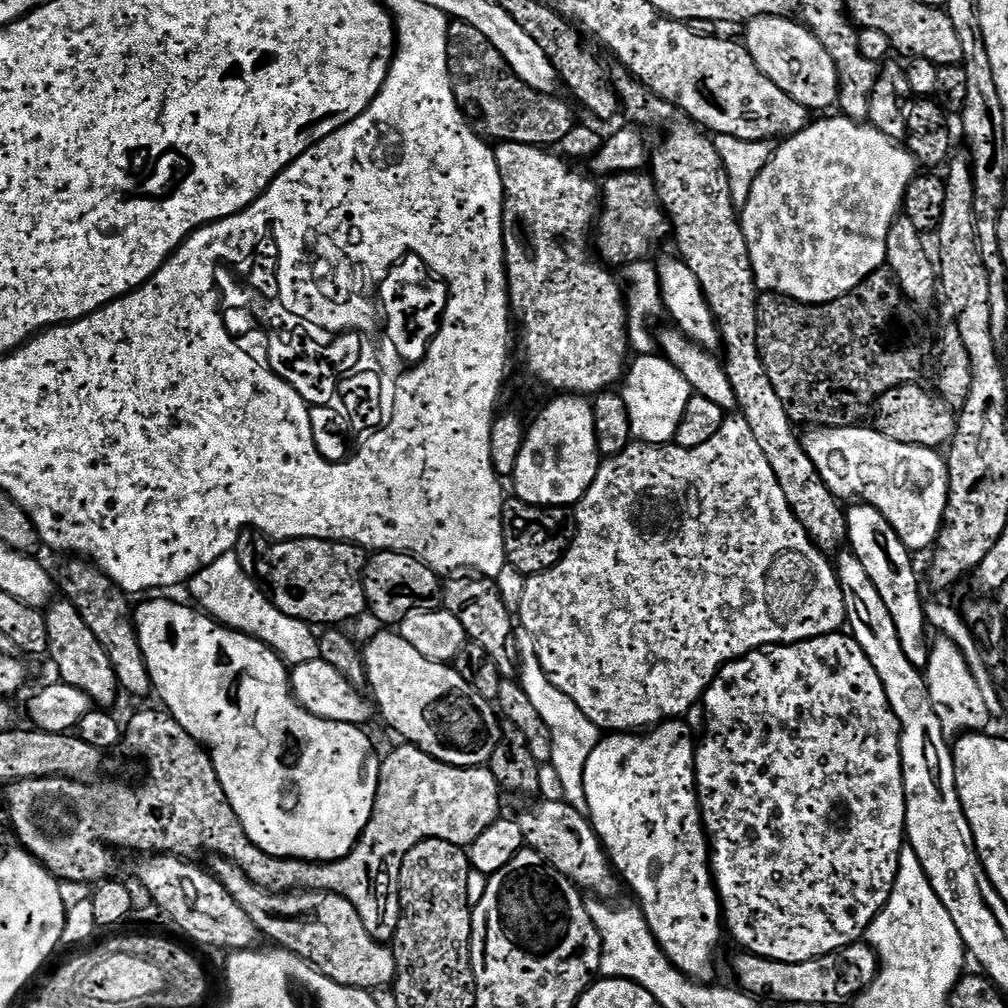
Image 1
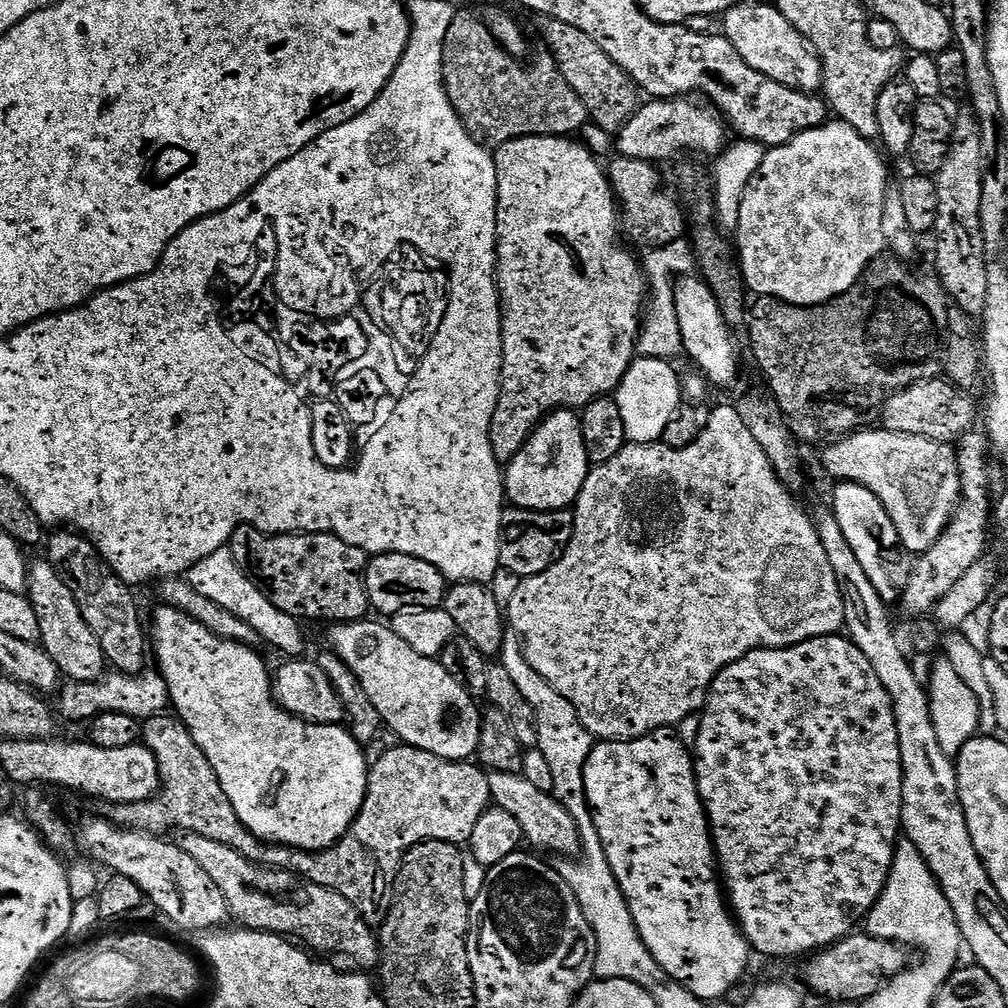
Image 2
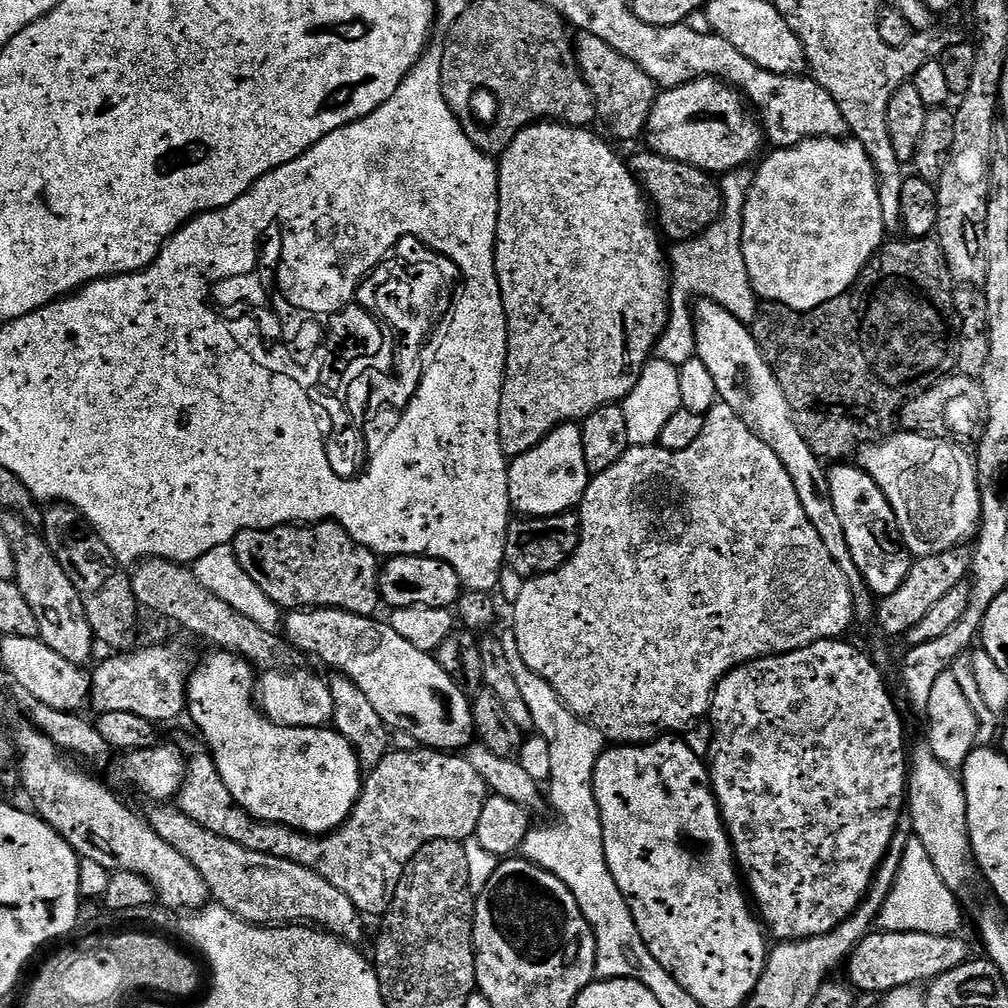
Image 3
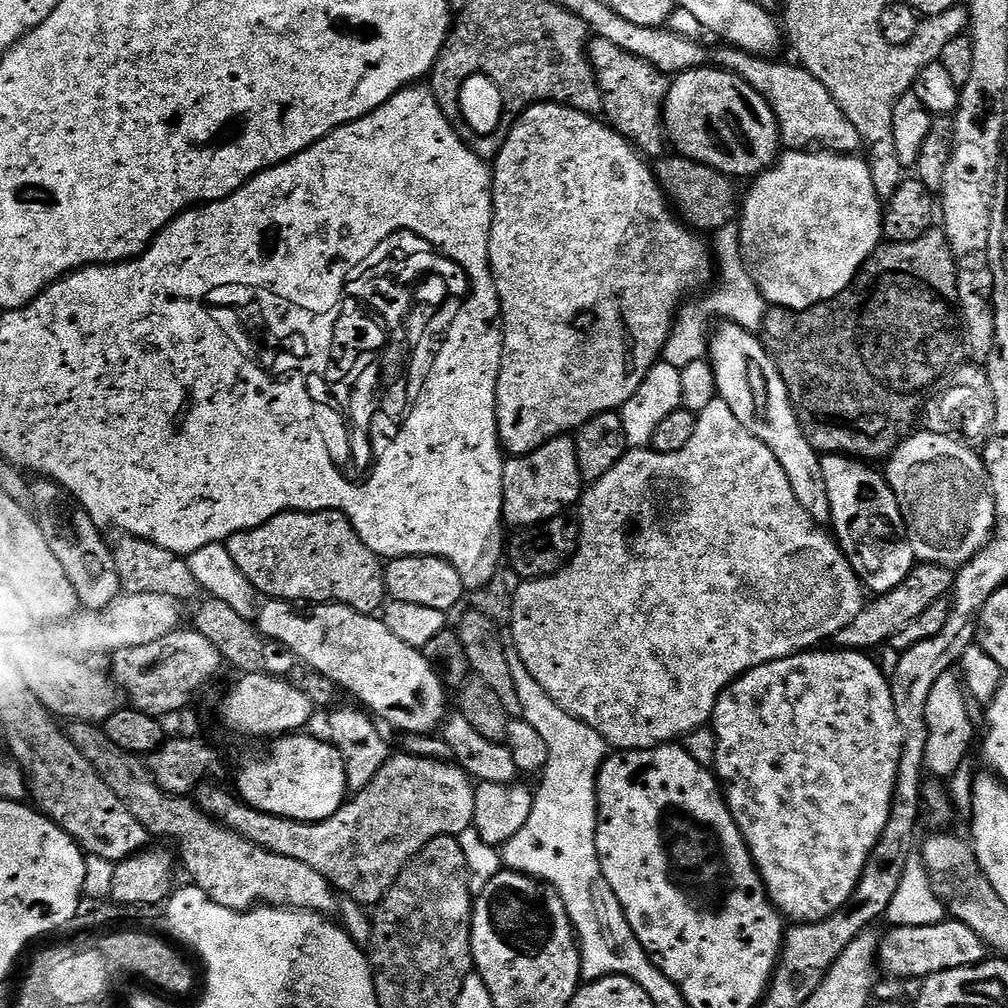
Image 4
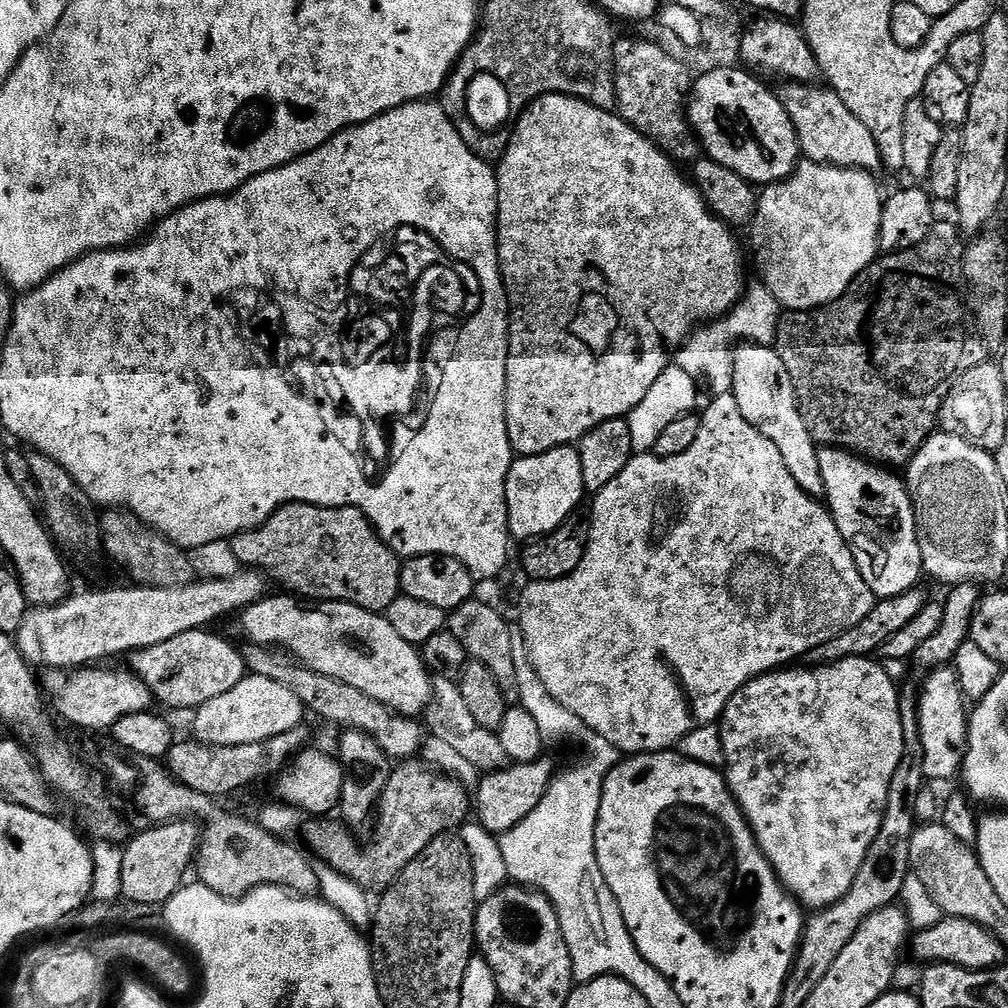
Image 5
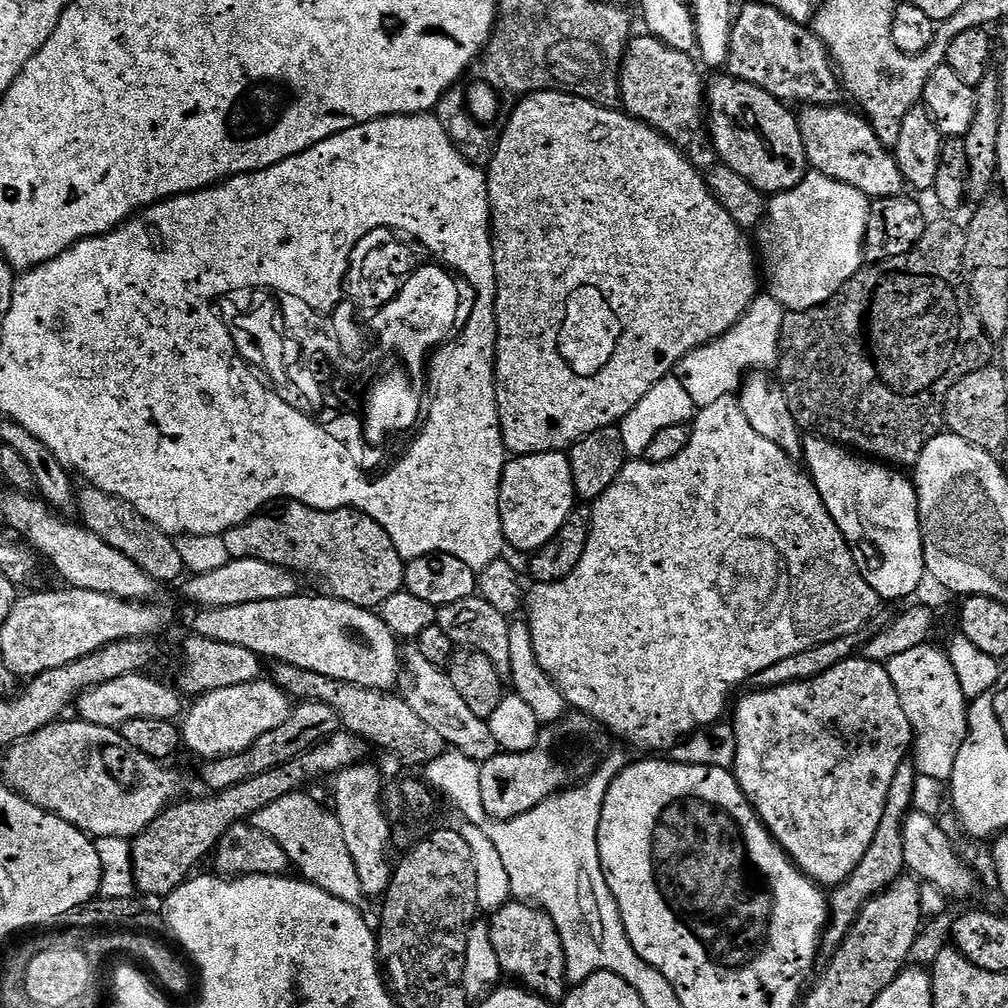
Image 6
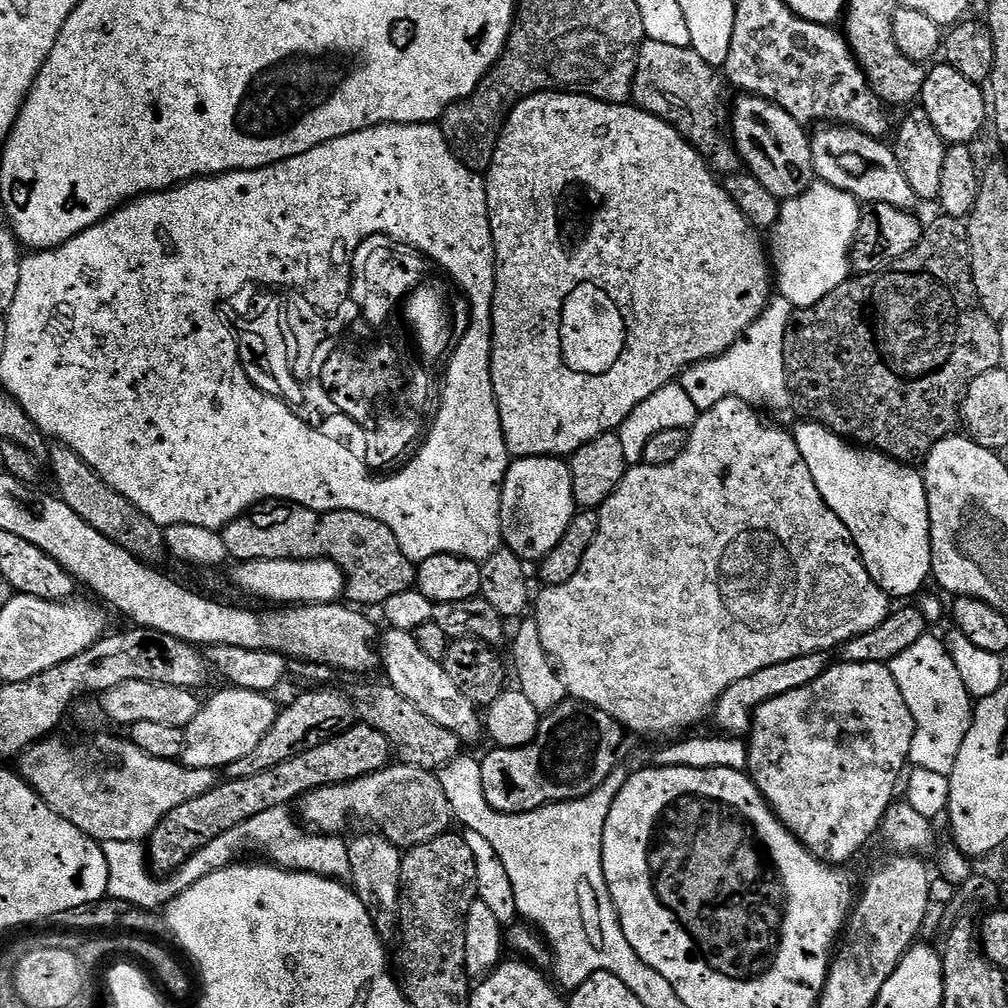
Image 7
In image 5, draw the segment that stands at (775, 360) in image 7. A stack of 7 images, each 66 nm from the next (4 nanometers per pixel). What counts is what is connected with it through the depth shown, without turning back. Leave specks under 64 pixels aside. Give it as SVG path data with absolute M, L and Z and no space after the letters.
M763 286L749 287L737 305L723 318L717 318L697 327L692 335L675 349L675 367L686 370L701 385L708 384L709 393L728 394L732 390L732 353L741 342L768 346L776 339L776 327L782 315L782 306Z

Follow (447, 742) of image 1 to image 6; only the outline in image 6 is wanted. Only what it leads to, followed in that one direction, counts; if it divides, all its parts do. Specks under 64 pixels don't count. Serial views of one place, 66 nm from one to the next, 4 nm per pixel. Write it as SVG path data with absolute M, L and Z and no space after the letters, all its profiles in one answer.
M301 594L274 598L270 602L246 602L246 606L204 608L195 613L191 631L197 636L214 638L216 642L230 642L230 646L246 646L246 650L254 650L254 654L265 661L293 664L302 670L314 670L314 674L326 674L342 682L375 688L377 692L392 692L395 684L402 680L402 648L396 645L398 637L375 611L323 595Z

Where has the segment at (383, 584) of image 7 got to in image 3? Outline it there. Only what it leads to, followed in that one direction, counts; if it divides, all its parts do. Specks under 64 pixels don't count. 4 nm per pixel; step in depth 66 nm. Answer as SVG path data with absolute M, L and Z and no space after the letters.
M341 524L247 528L233 538L231 546L242 570L282 610L337 608L375 617L382 608L381 561L375 552L354 542Z

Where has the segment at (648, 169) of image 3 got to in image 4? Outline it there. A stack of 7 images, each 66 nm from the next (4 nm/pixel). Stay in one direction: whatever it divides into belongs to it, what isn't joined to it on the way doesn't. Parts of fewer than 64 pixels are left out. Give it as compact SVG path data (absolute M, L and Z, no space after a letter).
M665 154L655 161L654 171L656 181L674 205L675 211L697 233L715 234L719 228L725 228L737 219L738 196L736 200L736 188L732 185L735 183L718 170L679 154Z

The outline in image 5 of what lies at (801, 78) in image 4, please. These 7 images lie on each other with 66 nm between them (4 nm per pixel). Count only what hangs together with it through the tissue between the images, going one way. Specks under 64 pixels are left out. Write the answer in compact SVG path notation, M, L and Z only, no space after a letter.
M788 82L783 87L784 89L779 89L778 95L796 131L801 153L807 159L813 160L815 164L833 164L839 168L863 168L864 171L870 173L875 173L876 167L878 169L881 167L882 161L878 154L878 144L871 137L870 130L866 130L866 126L862 126L862 122L858 122L858 118L854 118L854 114L850 114L846 102L842 102L842 98L838 98L836 92L827 86L816 88L815 83Z

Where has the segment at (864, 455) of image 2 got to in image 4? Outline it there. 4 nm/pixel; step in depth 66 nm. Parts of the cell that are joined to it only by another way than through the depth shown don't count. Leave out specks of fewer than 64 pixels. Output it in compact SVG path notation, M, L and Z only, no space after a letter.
M916 430L887 457L886 479L900 503L908 541L917 561L943 564L945 568L953 570L959 569L988 545L992 533L996 530L994 498L988 489L988 472L984 469L981 453L971 452L968 447L967 443L951 436Z

